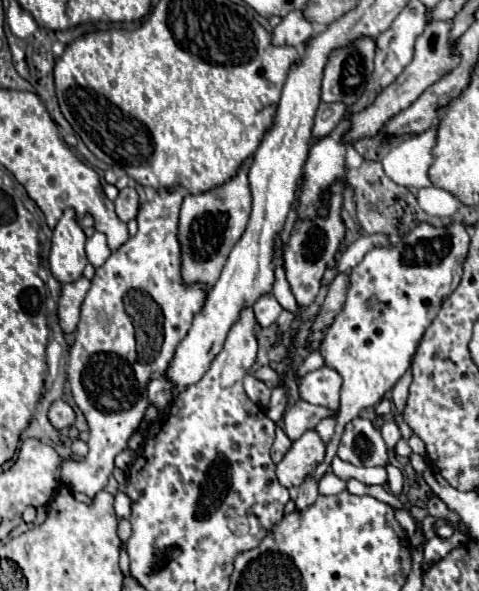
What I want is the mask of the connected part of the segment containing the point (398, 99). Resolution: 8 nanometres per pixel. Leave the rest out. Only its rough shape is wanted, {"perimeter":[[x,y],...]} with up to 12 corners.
{"perimeter":[[429,23],[413,61],[349,115],[345,145],[377,135],[451,67],[449,23]]}

